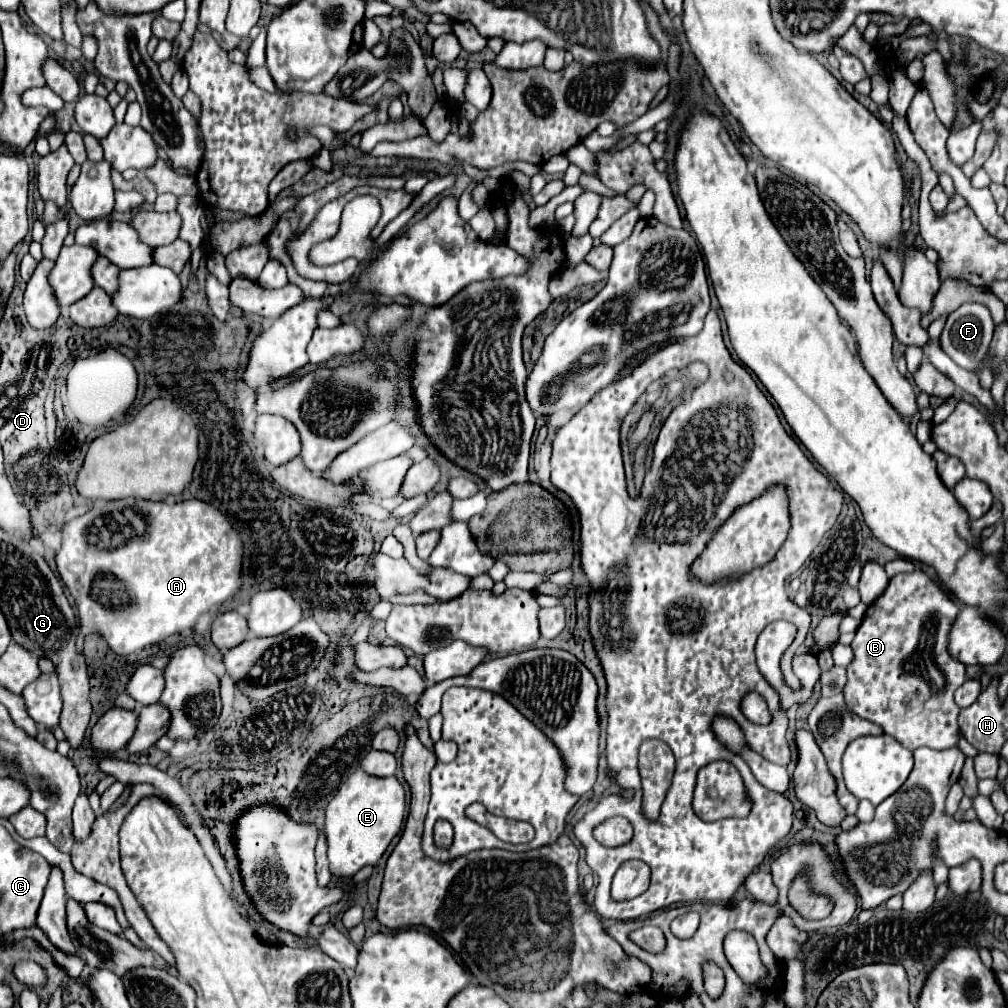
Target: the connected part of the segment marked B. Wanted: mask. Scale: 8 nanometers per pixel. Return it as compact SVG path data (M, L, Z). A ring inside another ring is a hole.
M923 571L899 573L895 575L883 595L869 605L865 611L863 623L857 629L855 641L851 643L855 651L855 659L847 667L847 683L843 689L847 707L859 715L861 719L869 719L883 727L883 731L895 737L903 747L931 747L931 749L949 749L957 745L959 725L957 715L959 707L953 701L955 689L965 681L965 665L951 659L947 651L949 631L953 621L957 619L957 603L951 595L941 589L931 577ZM921 627L923 627L923 675L921 675Z

